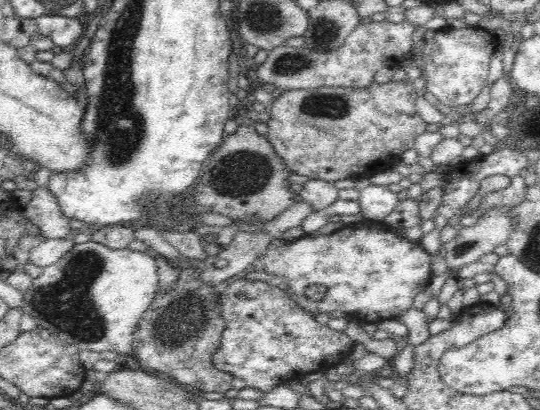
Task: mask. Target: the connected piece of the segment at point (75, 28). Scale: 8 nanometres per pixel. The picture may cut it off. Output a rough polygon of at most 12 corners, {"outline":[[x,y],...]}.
{"outline":[[41,16],[36,33],[67,50],[83,34],[81,18]]}

